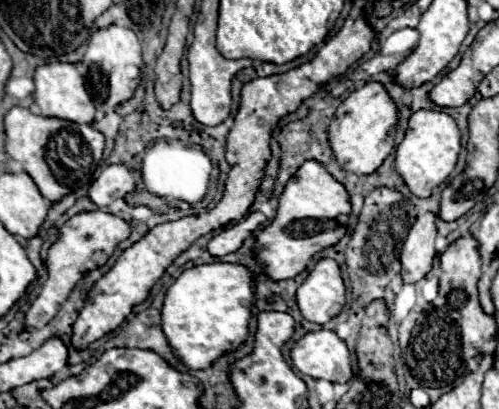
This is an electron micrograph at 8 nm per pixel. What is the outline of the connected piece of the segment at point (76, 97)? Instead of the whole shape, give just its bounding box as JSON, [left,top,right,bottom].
[33,63,95,125]

